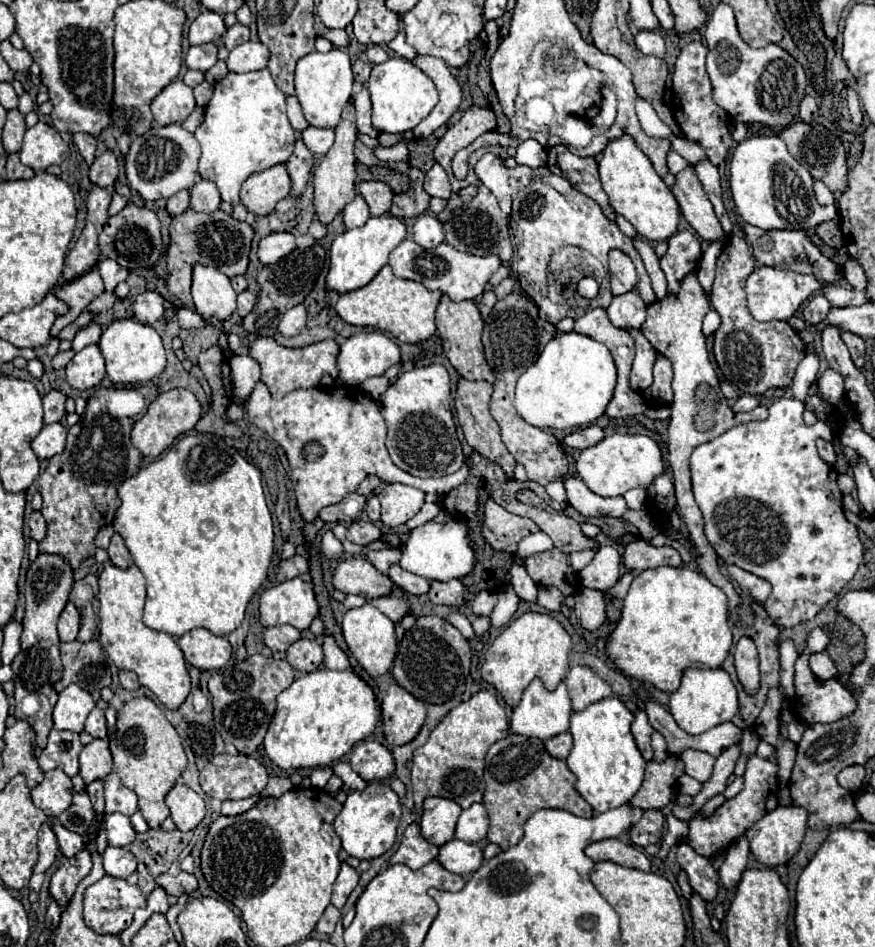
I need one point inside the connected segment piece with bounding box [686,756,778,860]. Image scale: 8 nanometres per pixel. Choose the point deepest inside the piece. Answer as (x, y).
(715, 833)

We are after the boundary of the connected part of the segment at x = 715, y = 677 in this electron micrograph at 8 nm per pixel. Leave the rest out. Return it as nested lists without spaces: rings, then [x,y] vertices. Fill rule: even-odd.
[[[686,668],[680,688],[670,696],[670,712],[676,724],[688,734],[706,732],[722,722],[728,722],[738,712],[738,692],[730,674],[724,668]]]

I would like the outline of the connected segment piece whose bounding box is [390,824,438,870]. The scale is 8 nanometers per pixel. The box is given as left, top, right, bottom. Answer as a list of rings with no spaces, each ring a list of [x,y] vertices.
[[[410,824],[402,834],[398,850],[390,858],[390,864],[400,862],[400,864],[410,866],[412,870],[418,870],[424,864],[432,862],[436,856],[438,856],[438,846],[434,846],[422,838],[418,824]]]

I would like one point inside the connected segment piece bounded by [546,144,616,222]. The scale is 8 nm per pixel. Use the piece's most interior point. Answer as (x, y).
(582, 173)

